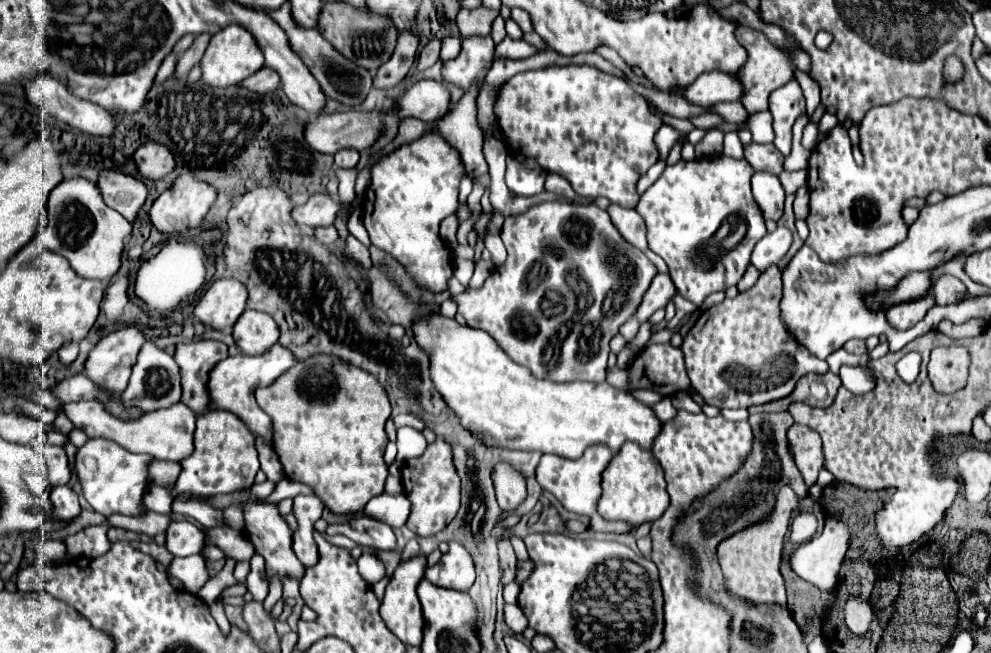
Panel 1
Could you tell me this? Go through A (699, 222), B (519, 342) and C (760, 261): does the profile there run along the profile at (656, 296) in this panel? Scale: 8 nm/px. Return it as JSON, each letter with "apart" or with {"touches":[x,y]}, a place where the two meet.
{"A":{"touches":[673,283]},"B":{"touches":[643,294]},"C":"apart"}

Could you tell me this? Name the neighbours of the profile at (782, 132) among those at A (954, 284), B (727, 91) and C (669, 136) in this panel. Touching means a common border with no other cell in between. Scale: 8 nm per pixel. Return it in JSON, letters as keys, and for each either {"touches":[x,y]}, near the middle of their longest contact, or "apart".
{"A":"apart","B":"apart","C":"apart"}

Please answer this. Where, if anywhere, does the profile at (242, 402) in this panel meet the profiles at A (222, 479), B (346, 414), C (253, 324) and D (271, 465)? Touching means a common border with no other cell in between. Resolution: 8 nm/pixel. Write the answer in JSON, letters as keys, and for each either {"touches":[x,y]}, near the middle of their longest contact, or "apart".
{"A":{"touches":[237,417]},"B":{"touches":[259,404]},"C":{"touches":[261,354]},"D":{"touches":[264,441]}}

